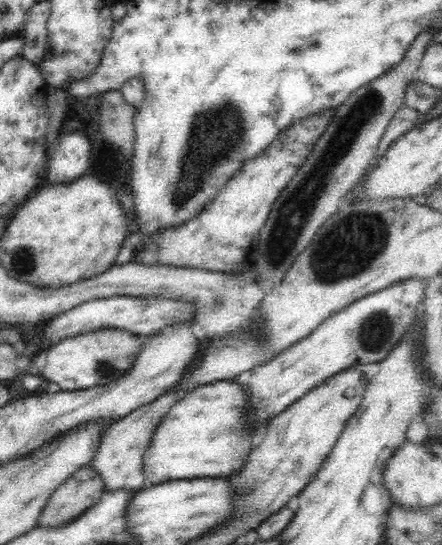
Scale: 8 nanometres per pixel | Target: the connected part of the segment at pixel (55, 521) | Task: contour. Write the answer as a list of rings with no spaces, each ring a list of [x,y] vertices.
[[[92,462],[81,466],[49,497],[38,520],[38,526],[57,528],[81,516],[93,506],[106,490],[101,475],[95,472]]]

